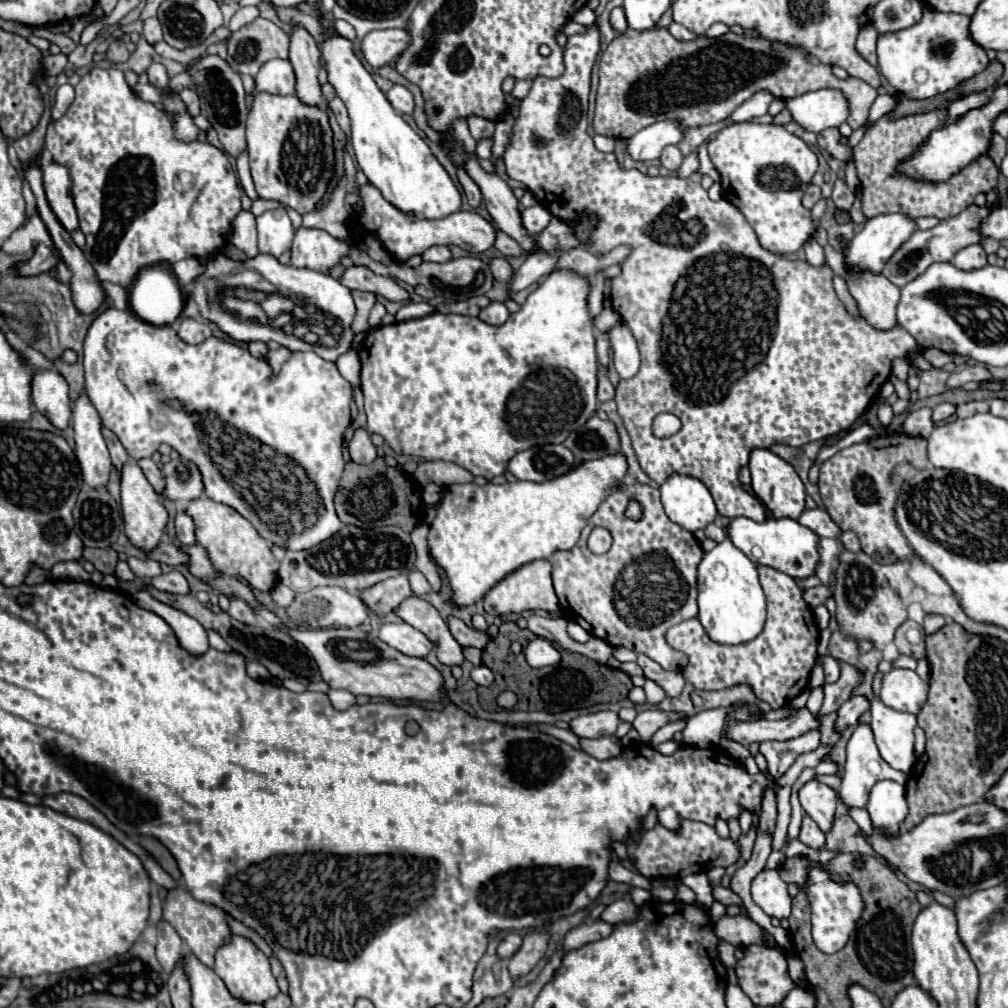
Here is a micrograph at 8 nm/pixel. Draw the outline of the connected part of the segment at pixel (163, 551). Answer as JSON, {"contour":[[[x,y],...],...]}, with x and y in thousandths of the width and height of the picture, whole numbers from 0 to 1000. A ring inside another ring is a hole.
{"contour":[[[164,534],[156,546],[152,546],[148,550],[148,554],[156,556],[156,558],[164,558],[168,562],[186,562],[188,554],[186,554],[186,548],[180,546],[176,540],[170,540],[168,534]]]}

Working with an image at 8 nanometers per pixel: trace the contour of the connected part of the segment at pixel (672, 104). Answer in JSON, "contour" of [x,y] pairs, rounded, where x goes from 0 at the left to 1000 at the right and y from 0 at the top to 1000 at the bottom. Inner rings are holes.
{"contour":[[[660,28],[642,32],[622,30],[616,38],[610,38],[596,56],[588,127],[592,133],[622,139],[636,127],[662,117],[674,119],[680,127],[715,121],[753,89],[763,89],[769,97],[781,99],[814,87],[836,91],[842,101],[840,123],[846,129],[860,121],[862,105],[870,97],[870,89],[852,77],[830,79],[822,65],[813,63],[803,56],[799,58],[791,48],[773,42],[765,44],[753,36],[731,36],[725,32],[713,38],[674,42]],[[646,75],[650,75],[650,93],[644,91],[644,95],[636,99],[630,93],[632,83]],[[646,105],[650,105],[650,111],[646,111]]]}

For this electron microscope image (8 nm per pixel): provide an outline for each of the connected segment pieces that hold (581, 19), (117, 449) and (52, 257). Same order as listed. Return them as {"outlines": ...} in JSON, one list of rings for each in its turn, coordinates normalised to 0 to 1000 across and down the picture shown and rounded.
{"outlines":[[[[576,8],[576,10],[572,10],[572,12],[568,14],[566,20],[574,22],[574,24],[580,24],[580,26],[588,26],[588,24],[592,22],[592,14],[590,14],[586,8]]],[[[102,423],[102,435],[106,438],[106,444],[108,444],[108,450],[110,450],[110,458],[112,458],[114,466],[116,466],[116,470],[120,470],[122,462],[130,456],[130,452],[126,450],[126,446],[118,438],[118,435],[110,427],[106,427],[106,423]]],[[[37,242],[33,256],[25,262],[19,262],[19,270],[23,274],[33,274],[39,270],[51,270],[59,264],[59,260],[61,260],[61,254],[57,252],[57,248],[53,248],[47,242]]]]}

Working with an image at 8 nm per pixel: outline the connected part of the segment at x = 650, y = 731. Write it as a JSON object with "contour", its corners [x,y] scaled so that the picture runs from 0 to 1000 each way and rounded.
{"contour":[[[638,704],[632,708],[632,712],[628,714],[628,722],[634,726],[638,736],[644,736],[648,732],[648,728],[666,716],[672,714],[682,714],[680,706],[658,706],[658,704]]]}

